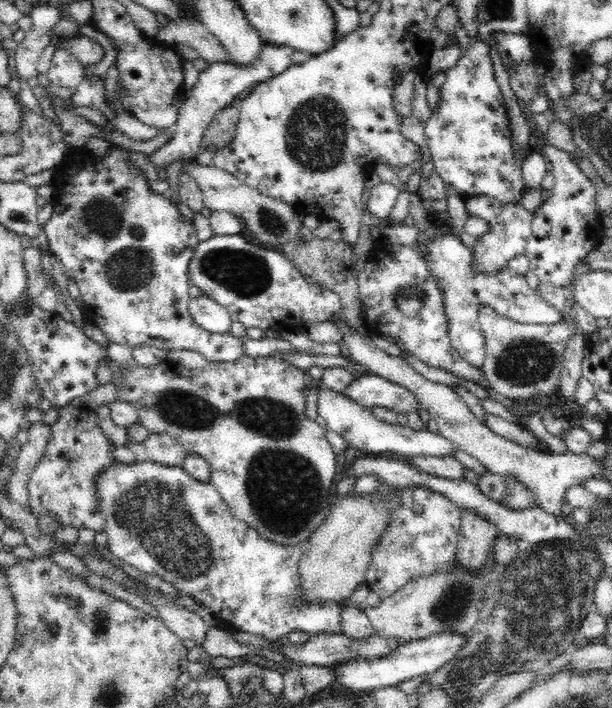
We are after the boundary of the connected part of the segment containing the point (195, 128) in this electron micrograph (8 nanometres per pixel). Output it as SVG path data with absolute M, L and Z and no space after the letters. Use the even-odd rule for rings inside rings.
M264 44L259 57L249 65L237 67L225 62L209 63L208 68L199 74L198 83L190 90L190 98L179 104L178 118L172 127L173 137L154 152L148 153L148 162L152 162L155 168L158 168L158 166L167 167L176 158L194 159L200 150L204 131L216 113L228 106L230 102L234 102L240 93L252 88L253 85L265 82L284 72L292 65L290 55L294 51L296 50L290 47Z

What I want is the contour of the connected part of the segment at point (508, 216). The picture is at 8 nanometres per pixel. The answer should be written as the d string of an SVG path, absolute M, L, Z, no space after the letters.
M474 195L465 201L469 216L484 219L490 225L490 230L484 236L478 237L472 250L473 272L490 276L504 270L508 261L525 252L527 238L531 234L531 222L534 213L527 211L523 203L500 203L498 199L484 195Z

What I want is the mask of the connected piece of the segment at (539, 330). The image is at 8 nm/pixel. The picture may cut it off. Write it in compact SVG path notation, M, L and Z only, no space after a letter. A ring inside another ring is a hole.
M489 307L479 309L479 322L485 332L487 355L478 370L491 388L520 403L526 400L546 401L550 394L557 392L563 353L568 340L576 332L582 334L579 327L574 327L574 323L564 319L552 325L519 324L498 315Z

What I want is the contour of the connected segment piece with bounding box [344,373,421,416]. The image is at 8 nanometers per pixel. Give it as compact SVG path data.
M374 373L355 378L344 395L367 410L381 406L407 416L421 408L418 398L408 389Z

